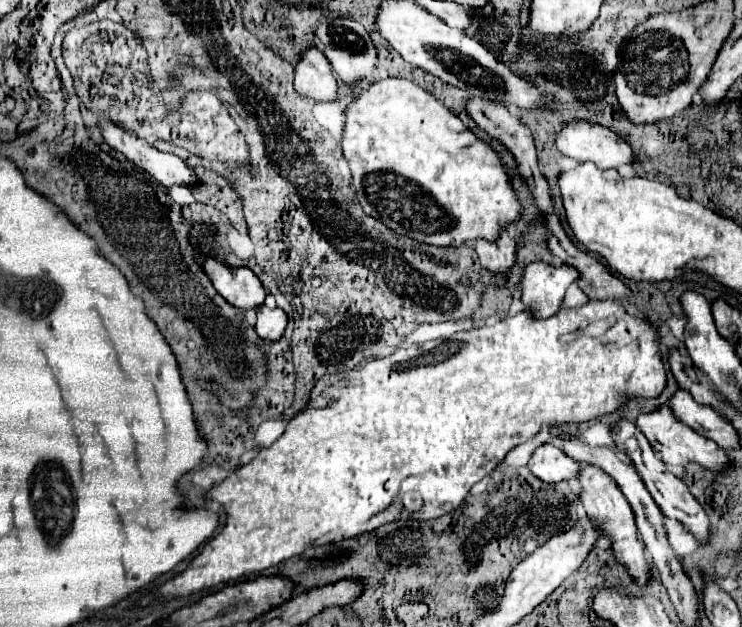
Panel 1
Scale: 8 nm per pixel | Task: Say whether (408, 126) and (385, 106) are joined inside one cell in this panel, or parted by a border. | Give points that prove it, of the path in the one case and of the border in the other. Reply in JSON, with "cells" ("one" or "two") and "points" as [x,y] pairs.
{"cells":"one","points":[[398,114]]}

